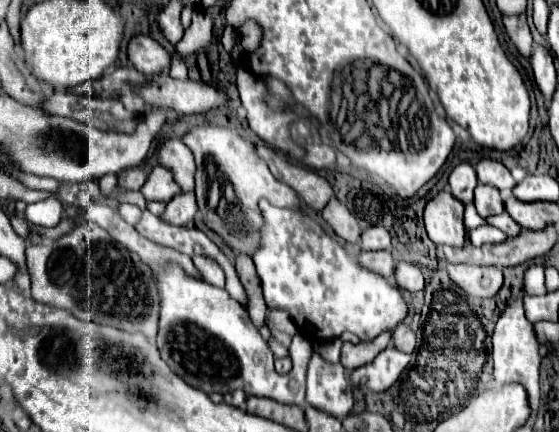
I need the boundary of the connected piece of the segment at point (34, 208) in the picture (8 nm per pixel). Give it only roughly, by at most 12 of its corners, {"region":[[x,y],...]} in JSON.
{"region":[[56,198],[34,204],[18,200],[30,224],[54,228],[62,220],[62,204]]}

